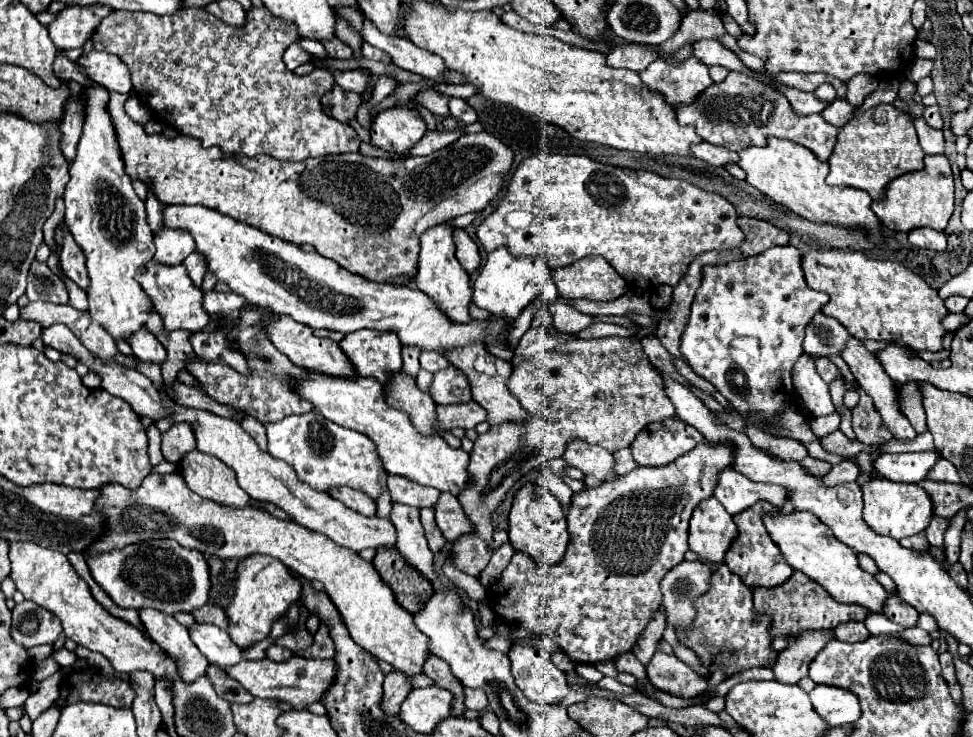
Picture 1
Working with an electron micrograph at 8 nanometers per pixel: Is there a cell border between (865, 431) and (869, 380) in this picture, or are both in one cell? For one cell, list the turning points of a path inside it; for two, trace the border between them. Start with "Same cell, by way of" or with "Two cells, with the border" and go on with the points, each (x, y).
Two cells, with the border (856, 386), (863, 388), (864, 392), (872, 398), (872, 402), (881, 416), (882, 424), (891, 432), (892, 439)

